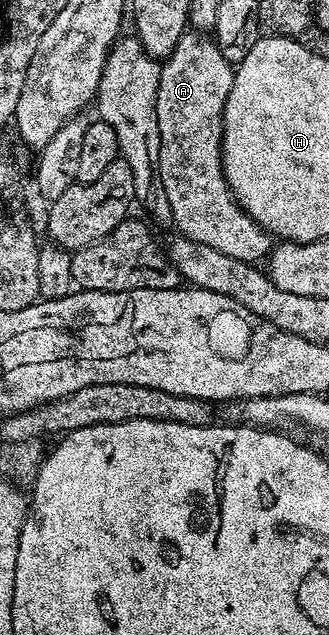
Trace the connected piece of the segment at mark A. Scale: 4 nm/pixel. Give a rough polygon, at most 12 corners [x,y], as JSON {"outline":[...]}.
{"outline":[[190,30],[161,61],[158,173],[177,235],[249,264],[270,233],[222,176],[235,65]]}

